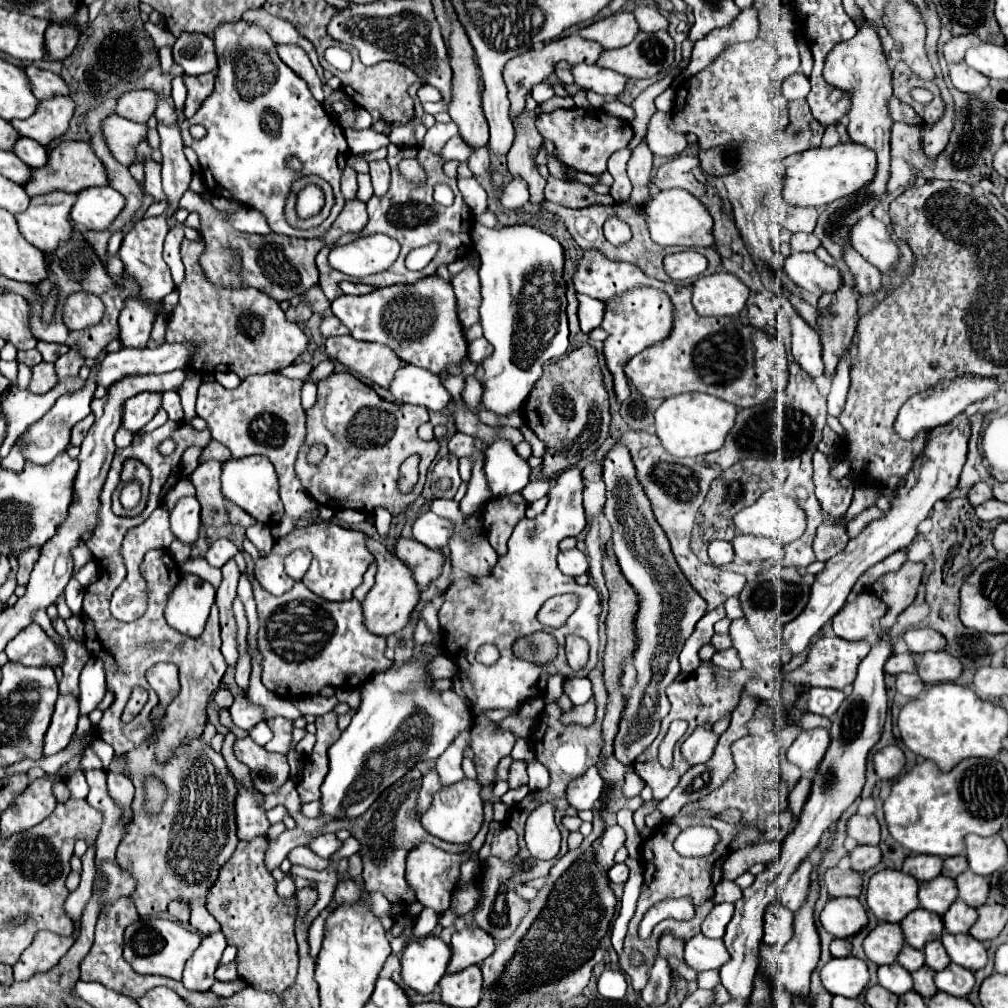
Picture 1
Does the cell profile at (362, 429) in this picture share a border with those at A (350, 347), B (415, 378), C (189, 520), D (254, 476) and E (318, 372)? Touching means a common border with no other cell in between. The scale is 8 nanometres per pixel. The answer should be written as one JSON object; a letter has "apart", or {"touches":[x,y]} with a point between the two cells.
{"A":{"touches":[353,372]},"B":{"touches":[412,404]},"C":"apart","D":"apart","E":{"touches":[325,377]}}

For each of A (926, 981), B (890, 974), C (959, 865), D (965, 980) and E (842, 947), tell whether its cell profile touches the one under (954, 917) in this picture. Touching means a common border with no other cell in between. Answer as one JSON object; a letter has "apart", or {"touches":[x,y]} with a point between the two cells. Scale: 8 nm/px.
{"A":"apart","B":"apart","C":"apart","D":"apart","E":"apart"}

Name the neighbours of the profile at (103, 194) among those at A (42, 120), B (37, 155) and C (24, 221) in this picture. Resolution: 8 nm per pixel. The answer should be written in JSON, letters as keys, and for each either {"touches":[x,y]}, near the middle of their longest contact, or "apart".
{"A":"apart","B":"apart","C":{"touches":[71,211]}}

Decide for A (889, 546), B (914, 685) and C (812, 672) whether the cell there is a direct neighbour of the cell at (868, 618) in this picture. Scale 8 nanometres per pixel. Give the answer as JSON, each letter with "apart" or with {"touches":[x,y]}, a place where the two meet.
{"A":{"touches":[840,609]},"B":"apart","C":{"touches":[852,640]}}

